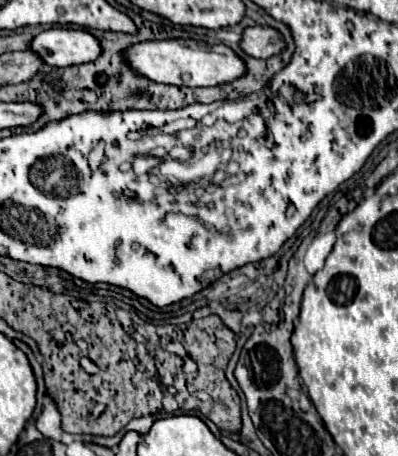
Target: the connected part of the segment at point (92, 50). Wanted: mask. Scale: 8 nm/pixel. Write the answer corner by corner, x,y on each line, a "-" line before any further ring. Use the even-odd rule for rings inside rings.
50,28
32,38
30,50
36,52
48,66
74,66
96,60
100,54
100,42
84,30

